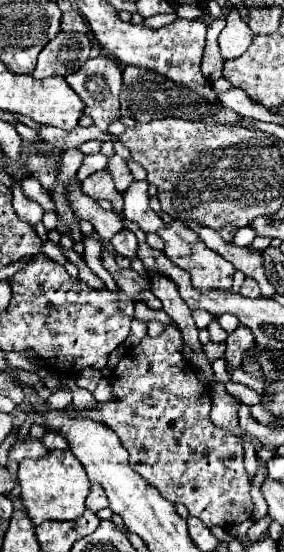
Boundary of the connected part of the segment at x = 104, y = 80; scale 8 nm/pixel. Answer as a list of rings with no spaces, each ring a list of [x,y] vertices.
[[[100,55],[100,57],[88,59],[76,73],[66,75],[64,79],[84,101],[84,115],[90,115],[94,119],[94,125],[98,125],[102,131],[106,131],[108,125],[112,121],[116,121],[116,117],[120,115],[118,95],[122,89],[122,71],[120,71],[118,63],[114,59]]]

